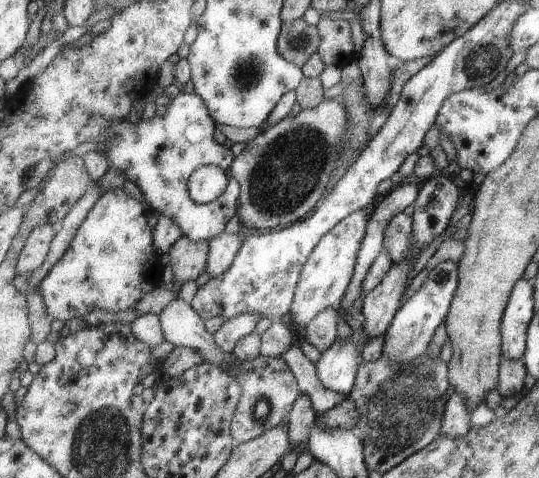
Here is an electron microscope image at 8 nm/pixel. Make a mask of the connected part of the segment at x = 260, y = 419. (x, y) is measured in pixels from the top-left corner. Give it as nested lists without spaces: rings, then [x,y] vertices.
[[[260,355],[246,362],[237,358],[234,364],[228,364],[227,371],[237,379],[243,390],[243,397],[231,426],[231,436],[237,444],[250,442],[268,430],[286,423],[302,392],[299,380],[296,380],[291,366],[283,358],[266,358]]]

